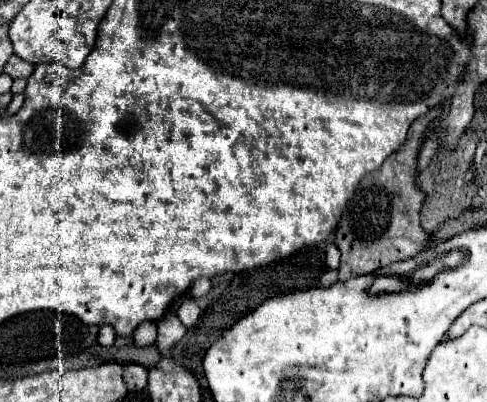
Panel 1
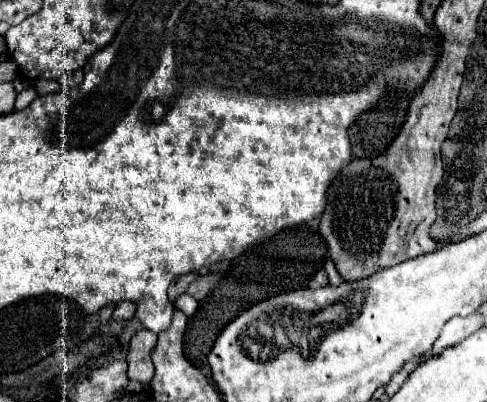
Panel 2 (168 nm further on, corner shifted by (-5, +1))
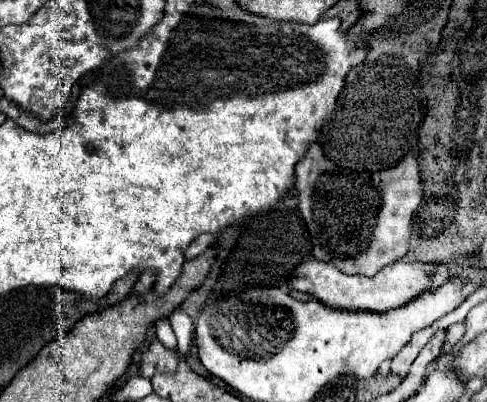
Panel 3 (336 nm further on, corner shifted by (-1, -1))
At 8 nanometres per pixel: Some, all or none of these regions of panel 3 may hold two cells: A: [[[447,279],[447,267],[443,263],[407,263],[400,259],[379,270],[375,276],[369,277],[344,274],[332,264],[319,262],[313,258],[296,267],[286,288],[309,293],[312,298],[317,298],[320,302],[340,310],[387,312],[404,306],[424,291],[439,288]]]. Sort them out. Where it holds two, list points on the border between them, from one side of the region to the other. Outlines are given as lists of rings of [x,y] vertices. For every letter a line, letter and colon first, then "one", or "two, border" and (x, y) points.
A: one

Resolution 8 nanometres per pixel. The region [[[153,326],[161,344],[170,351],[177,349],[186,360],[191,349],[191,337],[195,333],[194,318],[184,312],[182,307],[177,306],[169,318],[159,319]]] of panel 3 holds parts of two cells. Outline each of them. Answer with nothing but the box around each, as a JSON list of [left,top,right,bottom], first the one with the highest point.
[[168,306,195,359],[153,318,177,351]]

